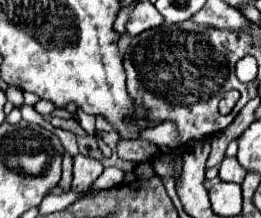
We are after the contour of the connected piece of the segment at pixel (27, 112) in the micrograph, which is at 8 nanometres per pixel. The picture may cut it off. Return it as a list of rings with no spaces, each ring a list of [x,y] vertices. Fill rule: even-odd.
[[[23,104],[20,108],[20,111],[22,119],[24,119],[25,121],[39,124],[40,126],[43,126],[43,128],[51,130],[51,132],[54,131],[54,127],[51,125],[50,121],[45,120],[43,116],[35,111],[34,107]]]

